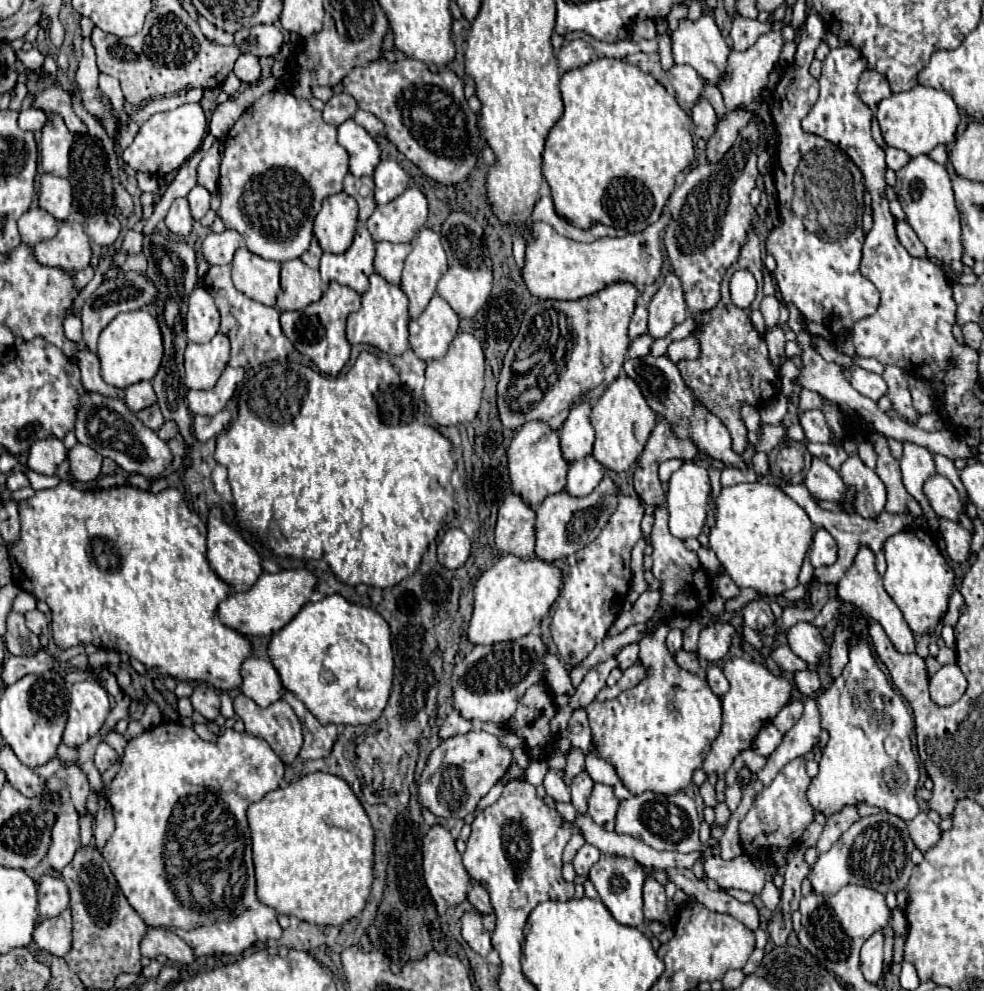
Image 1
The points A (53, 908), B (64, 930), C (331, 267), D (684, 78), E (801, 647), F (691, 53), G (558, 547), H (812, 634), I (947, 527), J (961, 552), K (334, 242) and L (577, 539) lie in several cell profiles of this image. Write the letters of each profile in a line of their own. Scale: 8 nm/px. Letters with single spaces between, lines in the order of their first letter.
A
B
C
D
E H
F
G L
I J
K

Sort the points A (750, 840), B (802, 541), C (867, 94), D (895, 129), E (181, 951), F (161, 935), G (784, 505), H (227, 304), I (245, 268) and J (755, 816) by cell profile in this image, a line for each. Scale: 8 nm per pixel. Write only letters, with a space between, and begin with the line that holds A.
A J
B G
C
D
E F
H
I

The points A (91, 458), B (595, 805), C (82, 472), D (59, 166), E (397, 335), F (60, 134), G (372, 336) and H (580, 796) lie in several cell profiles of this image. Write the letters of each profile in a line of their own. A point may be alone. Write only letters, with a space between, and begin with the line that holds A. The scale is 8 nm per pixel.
A C
B
D F
E G
H

